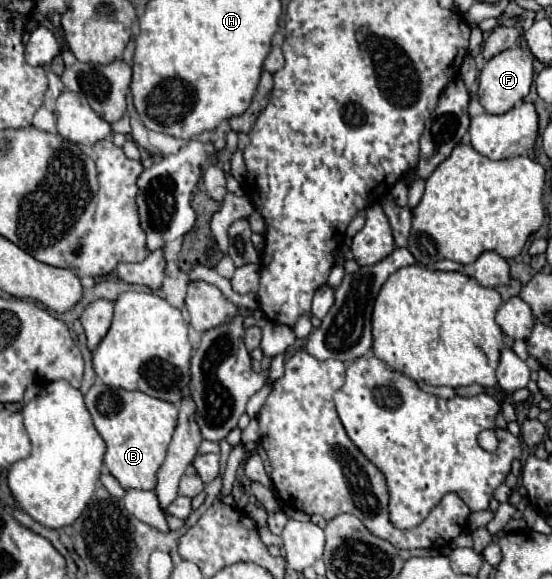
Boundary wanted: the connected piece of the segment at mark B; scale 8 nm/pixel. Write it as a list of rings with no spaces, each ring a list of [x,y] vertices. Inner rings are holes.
[[[95,382],[89,388],[89,392],[85,394],[85,406],[93,418],[97,432],[107,444],[105,466],[117,478],[117,482],[125,490],[153,490],[157,484],[157,470],[165,460],[167,446],[177,426],[177,406],[143,392],[111,388],[101,382]]]

